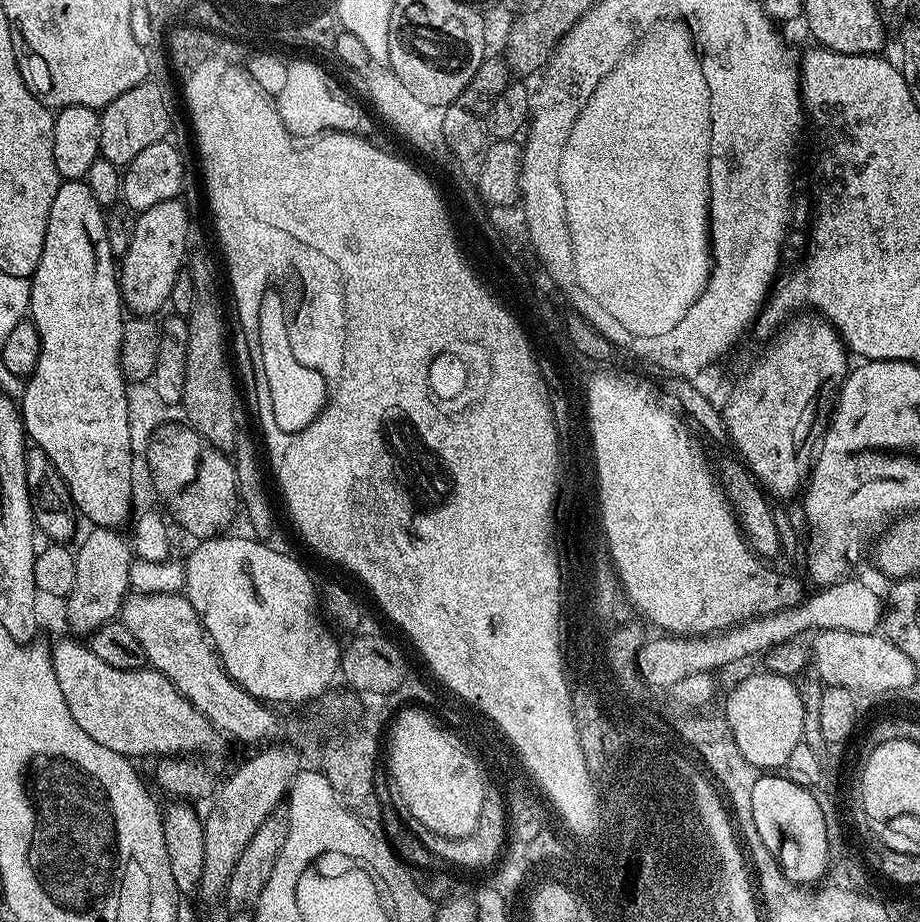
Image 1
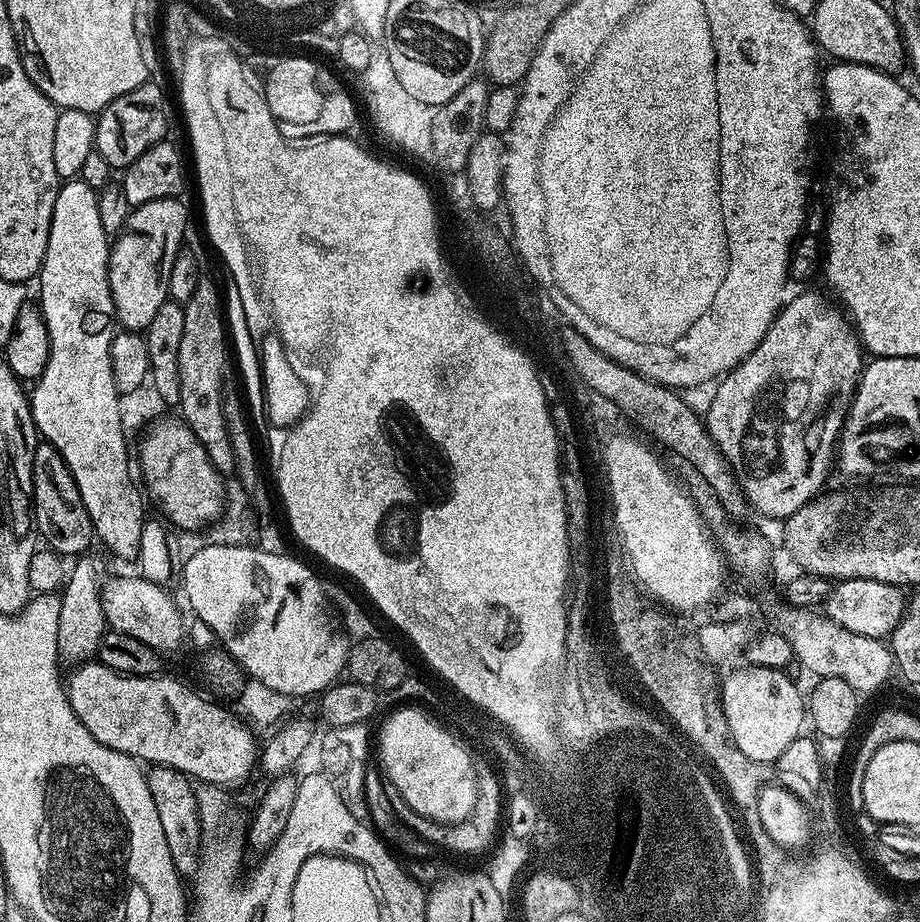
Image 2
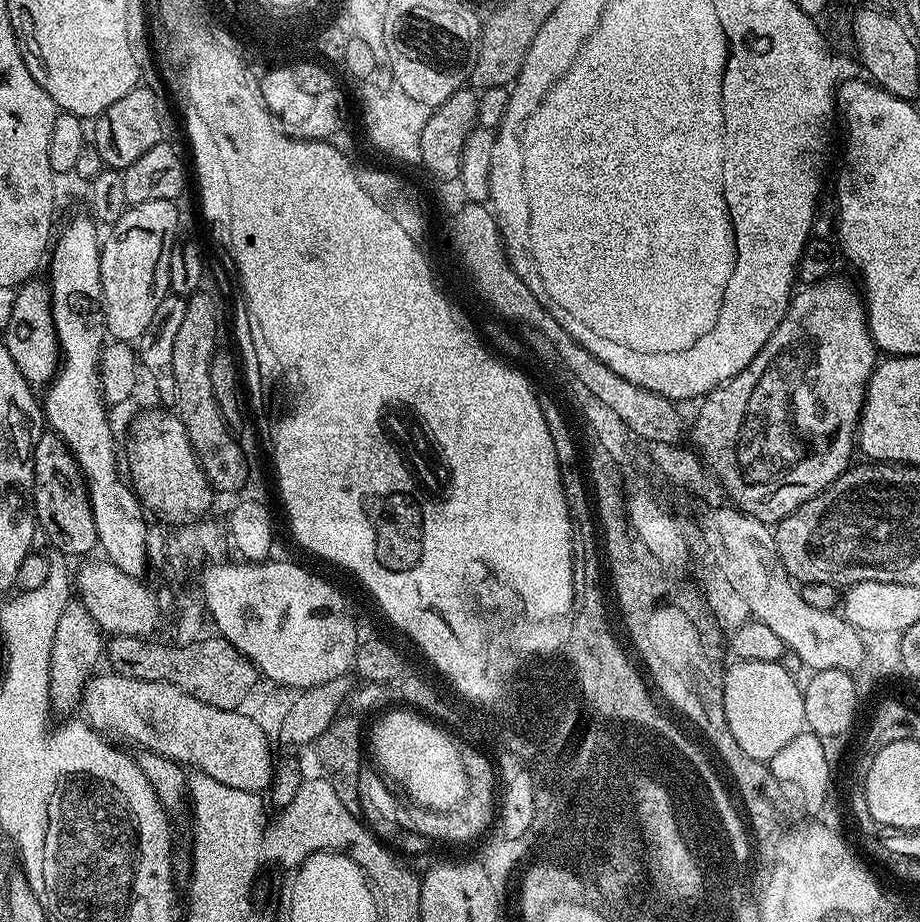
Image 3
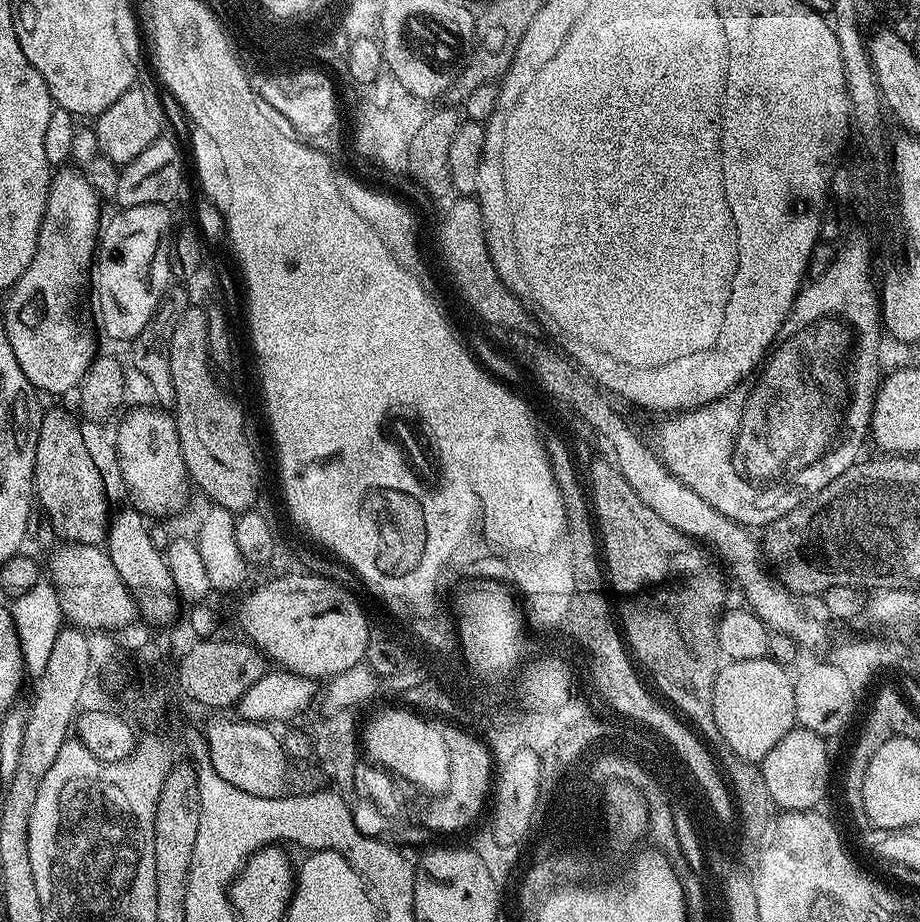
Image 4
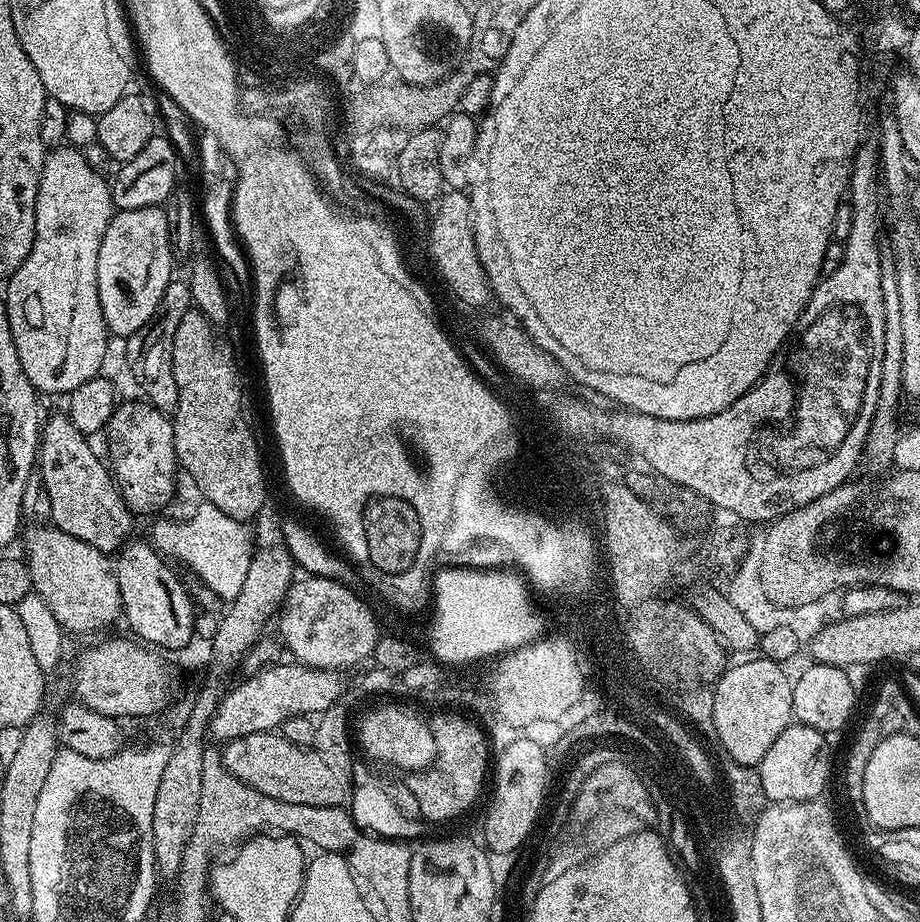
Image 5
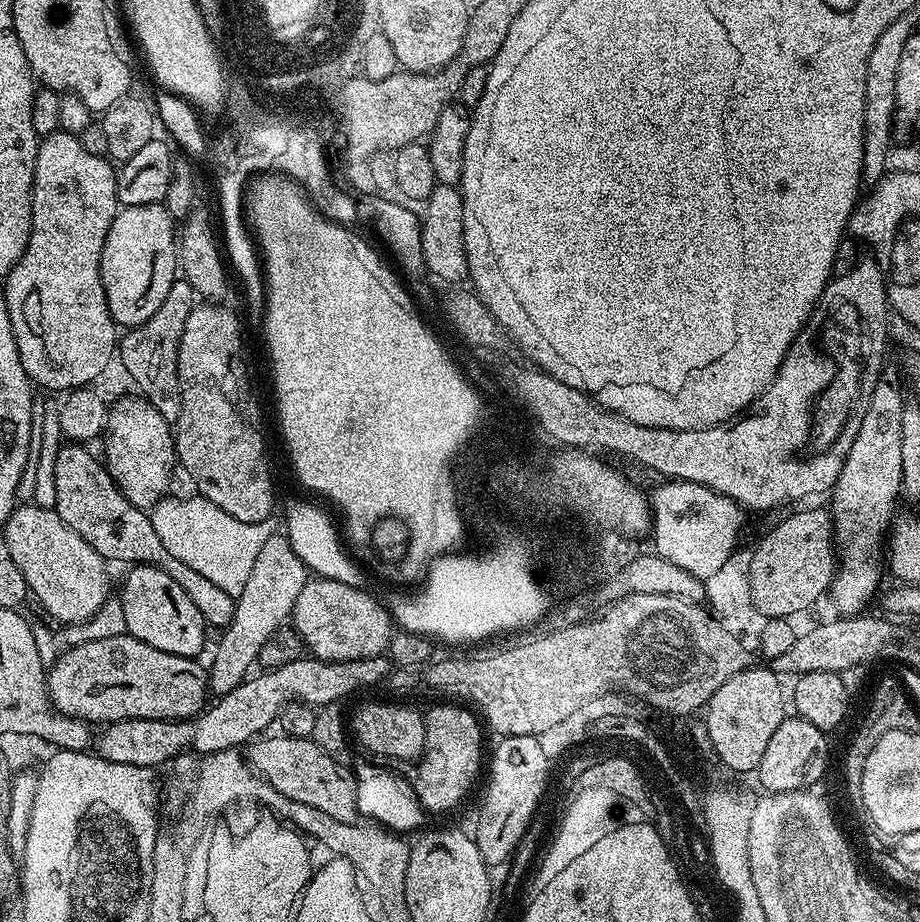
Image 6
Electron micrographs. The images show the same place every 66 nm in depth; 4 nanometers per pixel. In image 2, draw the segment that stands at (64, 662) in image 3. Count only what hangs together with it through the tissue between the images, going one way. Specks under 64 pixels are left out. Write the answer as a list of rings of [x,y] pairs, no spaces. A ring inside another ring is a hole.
[[[77,559],[76,565],[71,565],[70,571],[66,576],[66,583],[59,593],[58,599],[60,609],[58,610],[58,650],[59,659],[67,662],[69,660],[72,666],[79,666],[85,662],[91,661],[100,651],[100,643],[106,631],[106,621],[102,602],[100,601],[100,590],[102,587],[102,575],[100,576],[100,564],[96,560]]]

